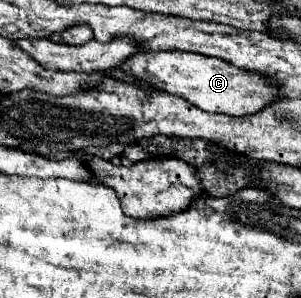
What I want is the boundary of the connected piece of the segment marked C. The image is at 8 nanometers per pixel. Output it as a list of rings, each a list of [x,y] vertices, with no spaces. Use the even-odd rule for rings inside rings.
[[[138,51],[128,57],[118,69],[134,79],[140,79],[148,85],[154,85],[170,95],[182,97],[194,107],[200,107],[208,113],[226,113],[226,115],[250,115],[252,111],[260,111],[266,103],[280,99],[278,91],[272,83],[256,73],[244,71],[230,63],[224,63],[216,57],[206,57],[198,53],[186,51]]]

